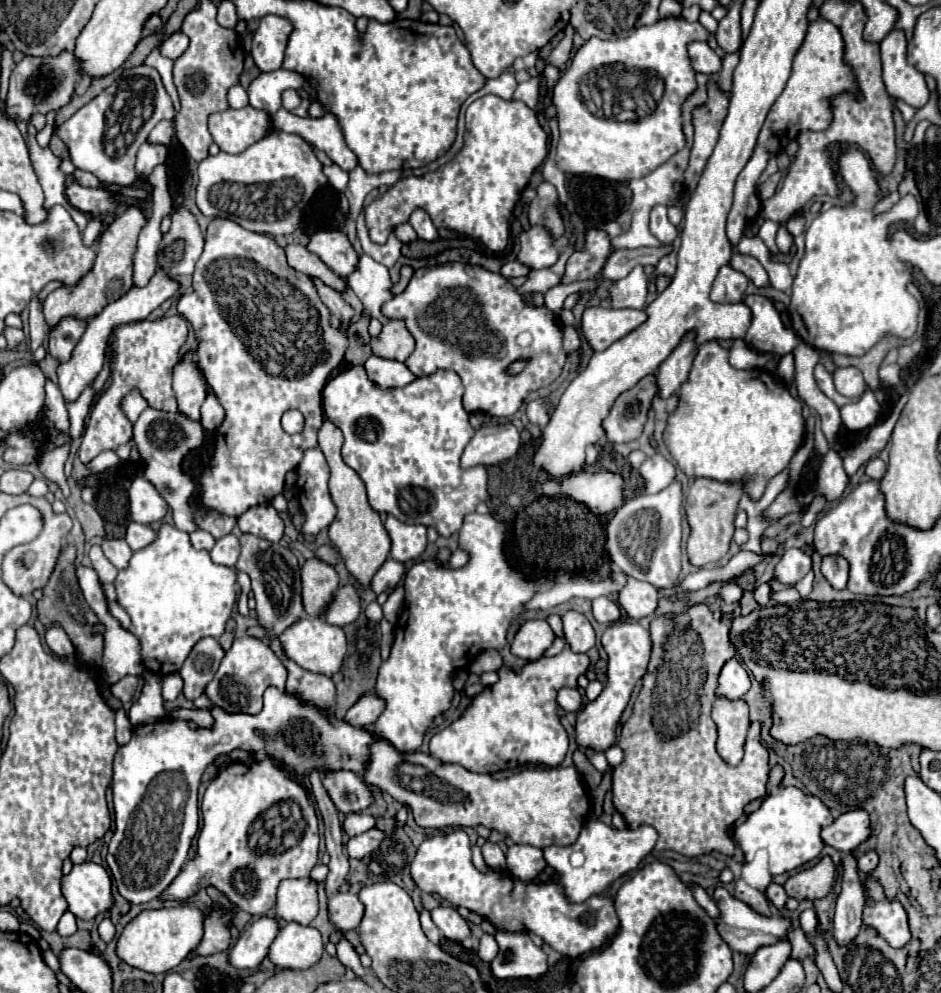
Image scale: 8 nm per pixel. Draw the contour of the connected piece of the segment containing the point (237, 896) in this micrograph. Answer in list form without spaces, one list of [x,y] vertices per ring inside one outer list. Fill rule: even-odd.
[[[273,758],[261,762],[243,764],[233,762],[219,770],[205,790],[203,804],[203,828],[197,840],[195,856],[185,862],[179,876],[169,884],[169,888],[159,896],[159,900],[183,902],[195,896],[201,888],[217,888],[233,906],[247,914],[265,914],[275,906],[275,892],[285,878],[307,878],[317,864],[319,832],[315,806],[307,796],[307,790],[295,782],[295,778]],[[293,800],[301,806],[301,816],[305,820],[303,832],[297,836],[297,852],[285,852],[283,856],[261,856],[249,848],[249,826],[253,820],[265,812],[275,802]],[[257,878],[257,888],[255,888]]]

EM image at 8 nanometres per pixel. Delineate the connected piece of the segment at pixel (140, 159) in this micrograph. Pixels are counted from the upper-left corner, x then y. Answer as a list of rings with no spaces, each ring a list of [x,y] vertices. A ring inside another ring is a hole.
[[[143,144],[139,148],[137,154],[137,162],[135,162],[135,172],[139,176],[139,180],[145,180],[155,166],[163,164],[167,158],[167,148],[165,146],[151,146],[151,144]]]

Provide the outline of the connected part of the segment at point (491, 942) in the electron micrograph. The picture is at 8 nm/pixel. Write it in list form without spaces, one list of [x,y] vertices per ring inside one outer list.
[[[483,934],[481,936],[481,942],[479,942],[479,948],[477,948],[477,954],[483,962],[491,962],[495,956],[497,956],[497,942],[491,934]]]

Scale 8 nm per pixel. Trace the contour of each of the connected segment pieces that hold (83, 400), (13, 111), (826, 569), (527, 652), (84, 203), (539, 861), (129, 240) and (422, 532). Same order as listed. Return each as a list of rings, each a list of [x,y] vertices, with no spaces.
[[[89,384],[75,402],[67,402],[70,422],[69,436],[73,440],[79,438],[81,432],[83,432],[83,428],[85,428],[85,416],[89,414],[93,398],[95,398],[95,388],[93,388],[93,384]]]
[[[63,52],[57,58],[25,56],[11,74],[5,114],[9,118],[27,122],[35,112],[47,114],[49,110],[59,110],[71,102],[75,94],[75,82],[79,82],[79,70],[75,70],[75,56],[71,52]]]
[[[825,556],[823,564],[821,564],[821,574],[825,576],[825,580],[837,588],[843,590],[847,586],[847,574],[849,574],[849,566],[847,560],[843,558],[835,558],[835,556]]]
[[[527,620],[511,642],[511,652],[527,662],[539,660],[543,652],[553,644],[555,632],[547,620]]]
[[[71,184],[67,188],[67,198],[75,208],[79,208],[85,214],[93,214],[93,216],[115,212],[119,208],[115,198],[103,188],[83,188],[79,184]]]
[[[513,844],[507,850],[507,868],[519,880],[533,880],[545,866],[543,850],[529,844]]]
[[[129,206],[125,212],[121,212],[113,224],[107,226],[107,230],[99,236],[97,242],[97,260],[95,266],[91,270],[91,274],[87,274],[87,278],[83,278],[83,282],[79,282],[79,286],[75,286],[75,290],[63,290],[57,288],[53,290],[45,304],[43,304],[43,316],[49,328],[55,328],[63,318],[79,318],[79,320],[89,320],[93,316],[97,316],[111,300],[127,294],[133,286],[131,282],[131,258],[135,254],[135,242],[137,236],[141,232],[141,228],[145,226],[145,214],[139,206]]]
[[[387,516],[385,530],[391,536],[391,558],[407,562],[419,558],[427,548],[427,528],[425,526],[407,526],[395,516]]]

